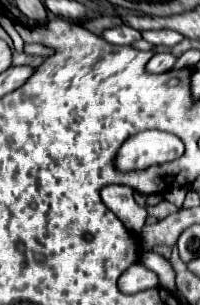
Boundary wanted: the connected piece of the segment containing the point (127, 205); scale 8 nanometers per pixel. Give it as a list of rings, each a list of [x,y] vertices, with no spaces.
[[[107,185],[107,189],[101,191],[101,199],[123,221],[123,225],[129,231],[141,233],[147,211],[145,211],[145,207],[135,203],[133,189],[125,187],[125,185]]]

